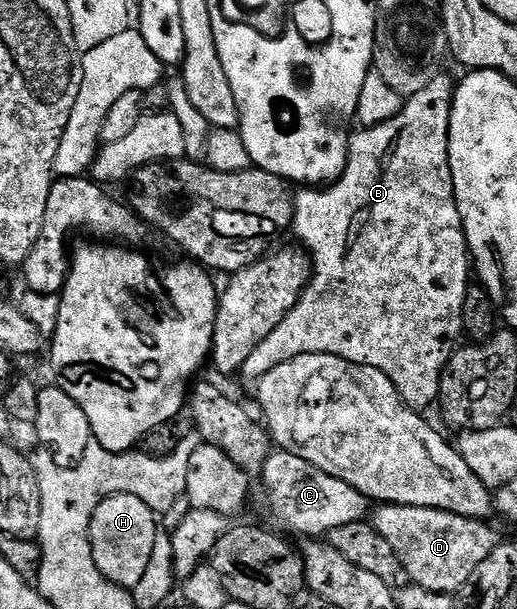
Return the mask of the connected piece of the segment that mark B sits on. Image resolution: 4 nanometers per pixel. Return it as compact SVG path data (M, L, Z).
M437 76L429 84L425 84L425 88L421 88L415 94L412 94L403 103L403 109L399 111L397 116L393 116L389 120L385 120L381 124L376 126L368 126L366 128L359 128L350 135L347 144L347 163L343 169L343 175L334 182L334 184L328 185L327 188L331 192L331 214L327 214L327 218L323 218L323 222L319 222L319 218L315 218L315 222L305 224L301 226L301 233L303 233L302 245L309 251L311 261L313 263L313 269L311 271L311 280L307 285L306 290L303 291L299 298L299 302L291 311L285 316L283 320L270 332L269 336L265 337L265 340L261 340L257 348L253 350L253 354L249 356L244 362L243 369L241 371L242 377L252 378L252 380L258 380L264 377L269 371L277 366L277 364L285 364L285 360L294 361L297 356L302 354L318 354L320 352L324 354L338 354L340 356L349 356L352 362L362 362L369 364L373 368L377 368L381 372L385 372L385 376L389 376L389 380L393 382L397 388L397 392L403 398L405 405L411 407L412 410L420 412L426 411L426 406L434 407L439 397L439 381L443 375L443 369L445 364L451 359L451 355L455 353L457 349L457 343L460 341L463 334L463 325L461 324L461 308L465 304L465 296L467 295L467 287L469 285L469 279L467 279L467 270L469 274L469 251L467 249L467 237L463 231L463 221L459 215L459 209L455 203L455 193L453 192L453 176L451 175L451 169L449 168L449 120L451 119L451 100L453 97L453 82L449 79L443 78L444 76Z

